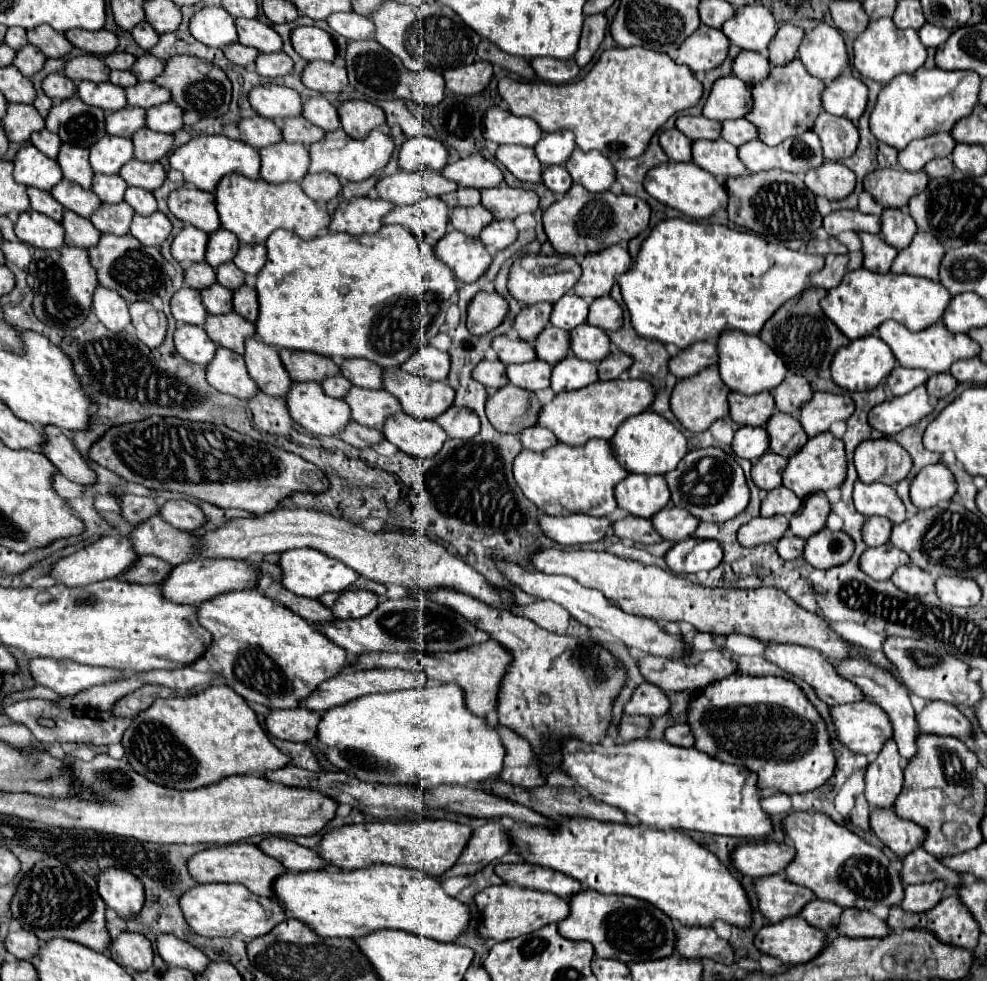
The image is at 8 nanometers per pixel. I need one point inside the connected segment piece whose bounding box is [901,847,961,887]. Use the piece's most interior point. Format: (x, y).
(918, 866)

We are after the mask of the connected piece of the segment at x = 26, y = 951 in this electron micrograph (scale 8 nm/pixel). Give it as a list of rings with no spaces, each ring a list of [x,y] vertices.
[[[15,931],[15,933],[7,935],[5,947],[17,959],[27,959],[29,961],[29,959],[33,959],[39,953],[41,941],[35,935],[31,935],[29,931]]]

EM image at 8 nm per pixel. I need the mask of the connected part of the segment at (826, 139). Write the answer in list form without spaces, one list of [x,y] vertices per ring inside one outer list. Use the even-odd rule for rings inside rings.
[[[823,111],[817,117],[813,131],[817,131],[823,143],[825,161],[839,161],[839,159],[855,155],[859,145],[859,131],[849,119],[833,117]]]

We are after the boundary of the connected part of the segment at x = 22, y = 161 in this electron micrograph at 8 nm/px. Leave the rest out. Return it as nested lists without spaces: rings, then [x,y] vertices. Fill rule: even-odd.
[[[25,145],[15,157],[13,177],[25,187],[37,187],[41,191],[51,191],[61,179],[63,171],[57,161],[43,155],[37,147]]]

